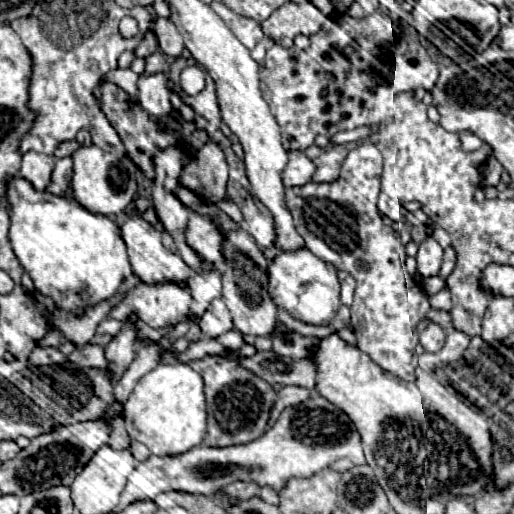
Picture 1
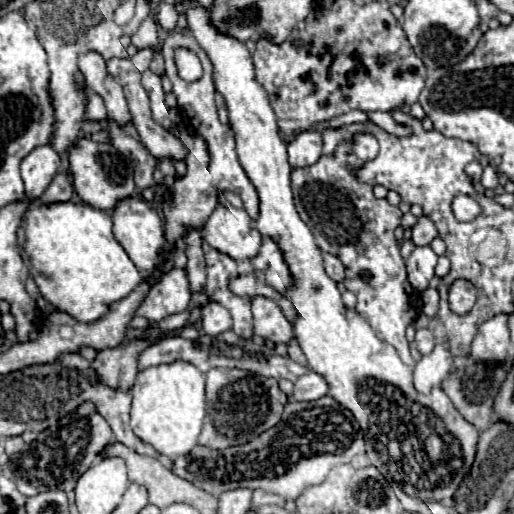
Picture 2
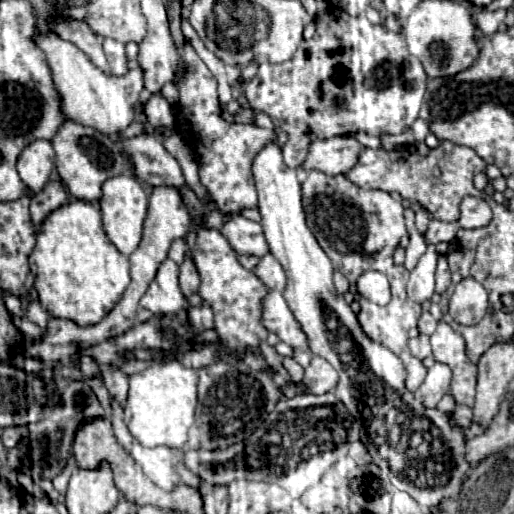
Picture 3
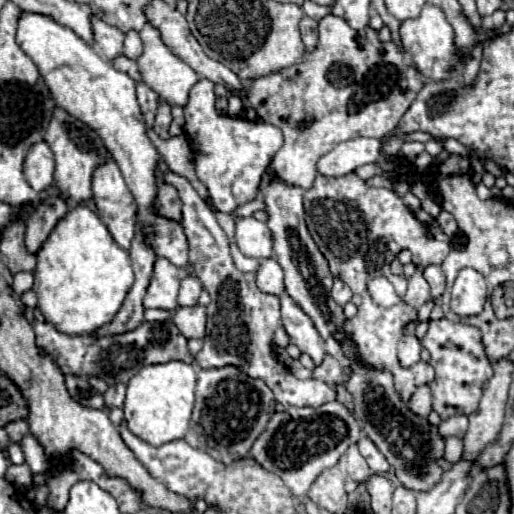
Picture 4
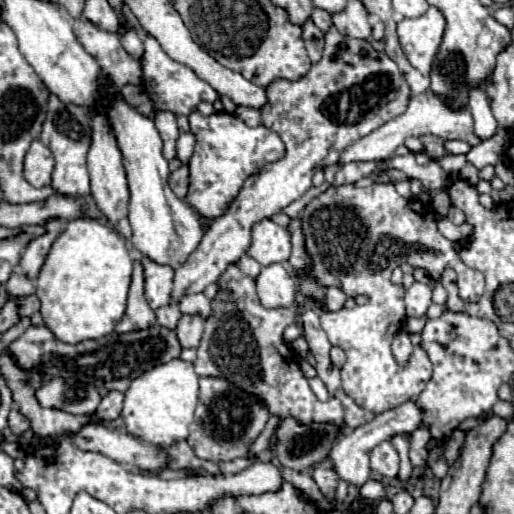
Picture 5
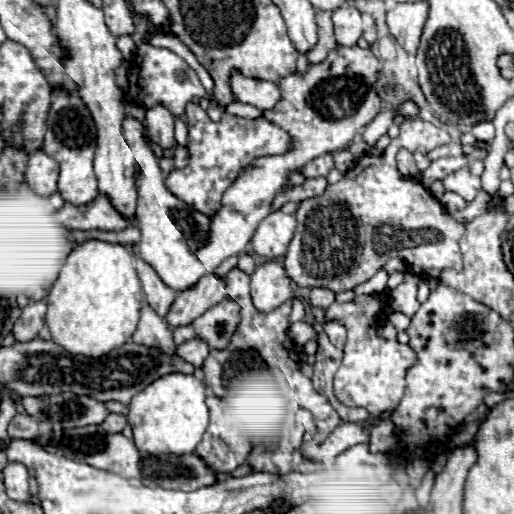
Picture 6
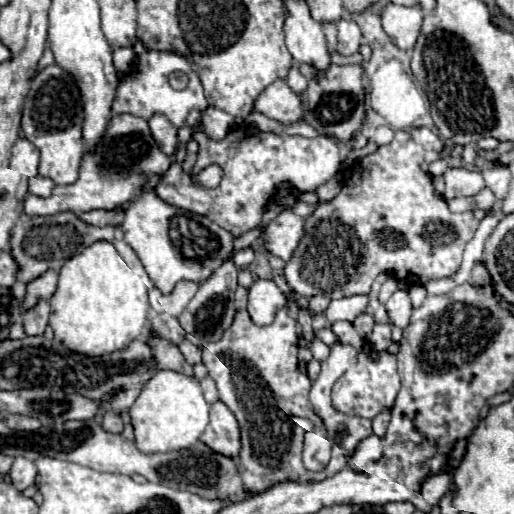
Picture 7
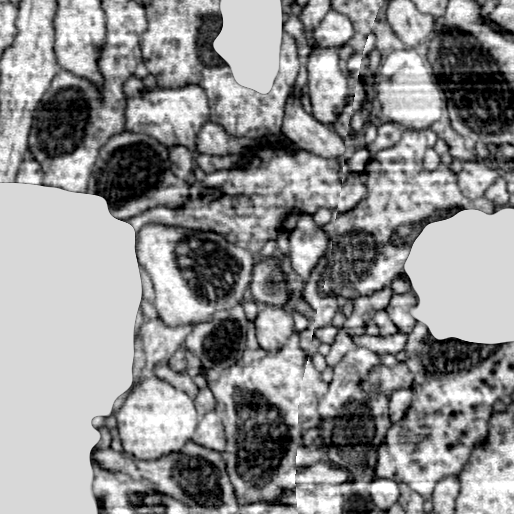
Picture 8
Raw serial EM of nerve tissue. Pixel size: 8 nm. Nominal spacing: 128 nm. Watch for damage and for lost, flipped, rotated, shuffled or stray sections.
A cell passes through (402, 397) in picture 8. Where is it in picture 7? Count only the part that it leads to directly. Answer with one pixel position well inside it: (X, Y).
(380, 423)

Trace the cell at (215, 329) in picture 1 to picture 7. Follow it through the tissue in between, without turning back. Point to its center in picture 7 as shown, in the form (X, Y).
(193, 355)

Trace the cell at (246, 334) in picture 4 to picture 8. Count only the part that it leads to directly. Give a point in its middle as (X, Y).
(270, 412)

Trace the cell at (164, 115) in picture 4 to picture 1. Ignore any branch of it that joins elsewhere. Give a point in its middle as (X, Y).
(153, 90)

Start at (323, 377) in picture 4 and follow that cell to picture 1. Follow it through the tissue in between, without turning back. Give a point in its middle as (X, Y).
(290, 396)

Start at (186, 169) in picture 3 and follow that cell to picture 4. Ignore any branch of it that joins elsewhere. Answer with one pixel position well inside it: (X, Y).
(148, 100)

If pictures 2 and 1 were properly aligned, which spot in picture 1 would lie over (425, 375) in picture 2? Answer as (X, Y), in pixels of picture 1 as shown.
(430, 372)

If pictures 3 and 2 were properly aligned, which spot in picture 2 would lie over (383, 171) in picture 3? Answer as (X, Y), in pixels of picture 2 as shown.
(378, 163)

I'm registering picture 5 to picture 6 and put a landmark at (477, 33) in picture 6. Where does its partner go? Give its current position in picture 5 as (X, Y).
(485, 44)

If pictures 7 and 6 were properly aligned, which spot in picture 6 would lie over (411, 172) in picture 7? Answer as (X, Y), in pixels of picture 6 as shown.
(413, 168)

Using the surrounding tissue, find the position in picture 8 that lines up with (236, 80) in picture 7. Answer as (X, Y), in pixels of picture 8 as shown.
(245, 97)

